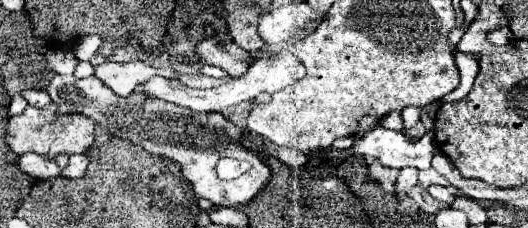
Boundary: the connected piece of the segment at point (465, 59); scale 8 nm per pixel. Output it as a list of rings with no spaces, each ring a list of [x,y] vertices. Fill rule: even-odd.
[[[457,52],[457,54],[455,54],[455,62],[457,62],[457,66],[459,66],[461,84],[459,84],[457,90],[453,90],[451,94],[447,94],[447,96],[443,98],[443,102],[453,102],[453,100],[463,98],[463,96],[471,90],[473,80],[475,80],[475,76],[473,76],[473,66],[477,66],[477,56],[475,56],[475,54]]]

